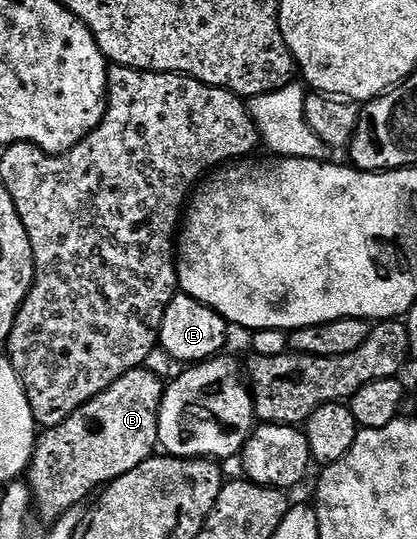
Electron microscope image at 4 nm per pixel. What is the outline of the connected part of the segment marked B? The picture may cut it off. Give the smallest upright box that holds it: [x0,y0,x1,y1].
[27,366,163,522]

